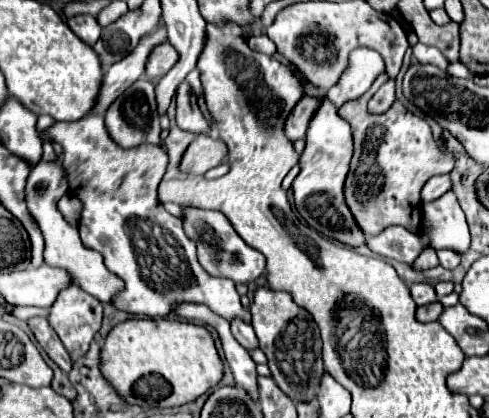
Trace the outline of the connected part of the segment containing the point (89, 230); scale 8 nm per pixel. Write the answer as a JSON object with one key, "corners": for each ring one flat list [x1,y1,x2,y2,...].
{"corners":[[88,115,80,121,72,123,56,123,50,127,42,139,50,139,62,145,62,167,66,169,70,193,82,201,82,215,80,215,80,239,86,247,96,249,104,257,104,265,108,271,124,279,126,289,124,293,116,295,114,307,132,315,146,315,146,317,170,317,170,305,174,301,194,301,208,305,214,313,222,315,224,319,240,317,244,321,250,321,250,313,242,307,240,295,236,293,236,285,228,279,212,277,208,275,202,265,198,263,196,255,196,243,188,239,184,233,182,221,170,215,160,203,156,195,156,187,166,171,168,155,160,147,152,145,140,145,124,149,112,141,104,127,102,115]]}

